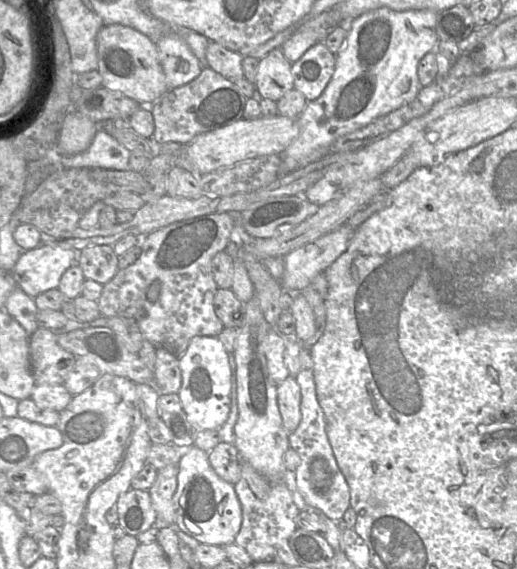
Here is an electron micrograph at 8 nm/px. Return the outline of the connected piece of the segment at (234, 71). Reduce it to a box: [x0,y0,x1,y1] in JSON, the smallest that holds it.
[206,41,244,82]

